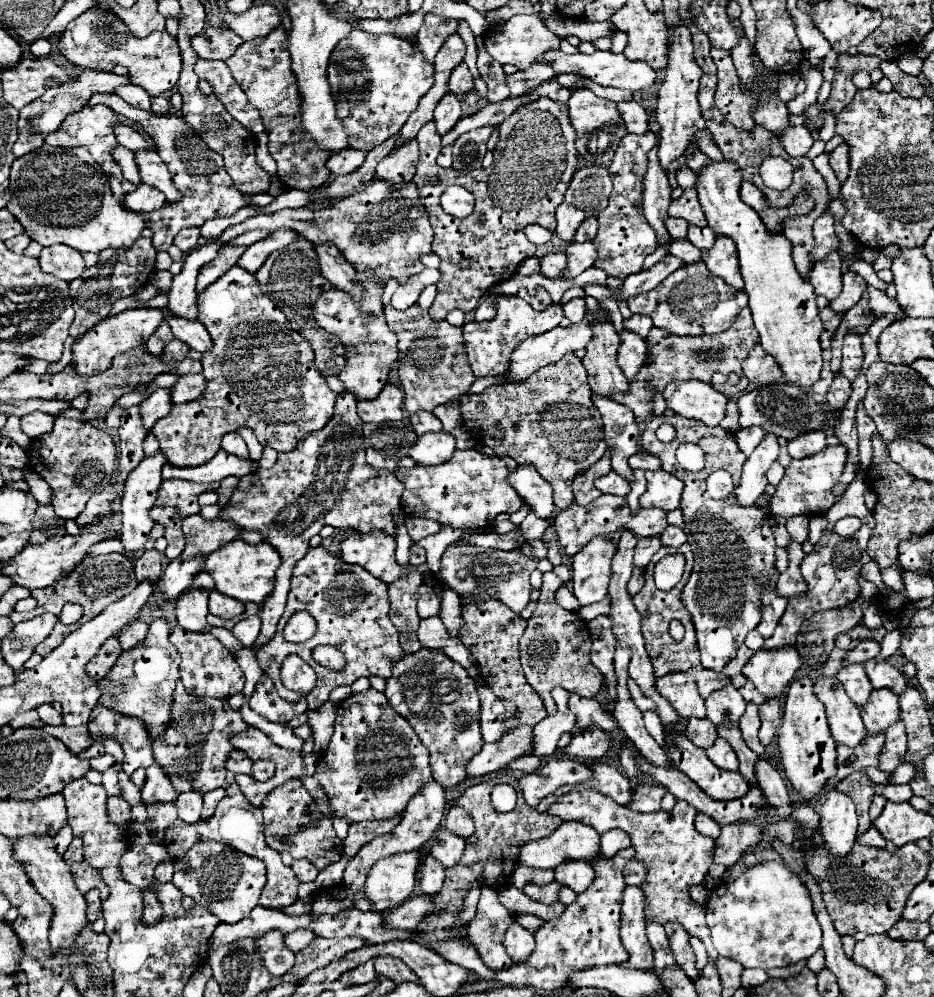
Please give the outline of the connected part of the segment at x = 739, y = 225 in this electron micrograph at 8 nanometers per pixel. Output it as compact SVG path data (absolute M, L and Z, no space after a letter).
M726 160L712 162L700 172L696 192L712 232L732 238L738 248L740 272L746 284L744 290L748 294L754 326L760 334L760 346L776 358L786 380L810 390L816 380L820 380L822 370L822 348L818 342L822 320L818 318L814 288L808 280L800 280L800 274L794 268L792 244L788 244L788 238L782 232L772 234L766 230L758 212L740 200L740 184L742 174L736 164Z

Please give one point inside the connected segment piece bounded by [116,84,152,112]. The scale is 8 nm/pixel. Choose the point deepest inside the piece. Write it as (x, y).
(133, 94)

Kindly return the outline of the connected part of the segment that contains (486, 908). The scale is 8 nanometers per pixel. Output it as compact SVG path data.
M482 886L482 896L478 902L478 912L468 926L468 936L476 948L480 948L480 956L488 968L506 968L512 964L506 954L502 940L508 924L512 922L512 914L498 904L496 888Z

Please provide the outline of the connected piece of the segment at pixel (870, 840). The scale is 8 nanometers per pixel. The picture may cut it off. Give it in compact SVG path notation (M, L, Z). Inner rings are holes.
M870 826L864 834L858 834L858 836L856 836L856 842L866 844L866 846L876 846L876 848L884 848L884 844L886 844L884 836L882 836L874 826Z

